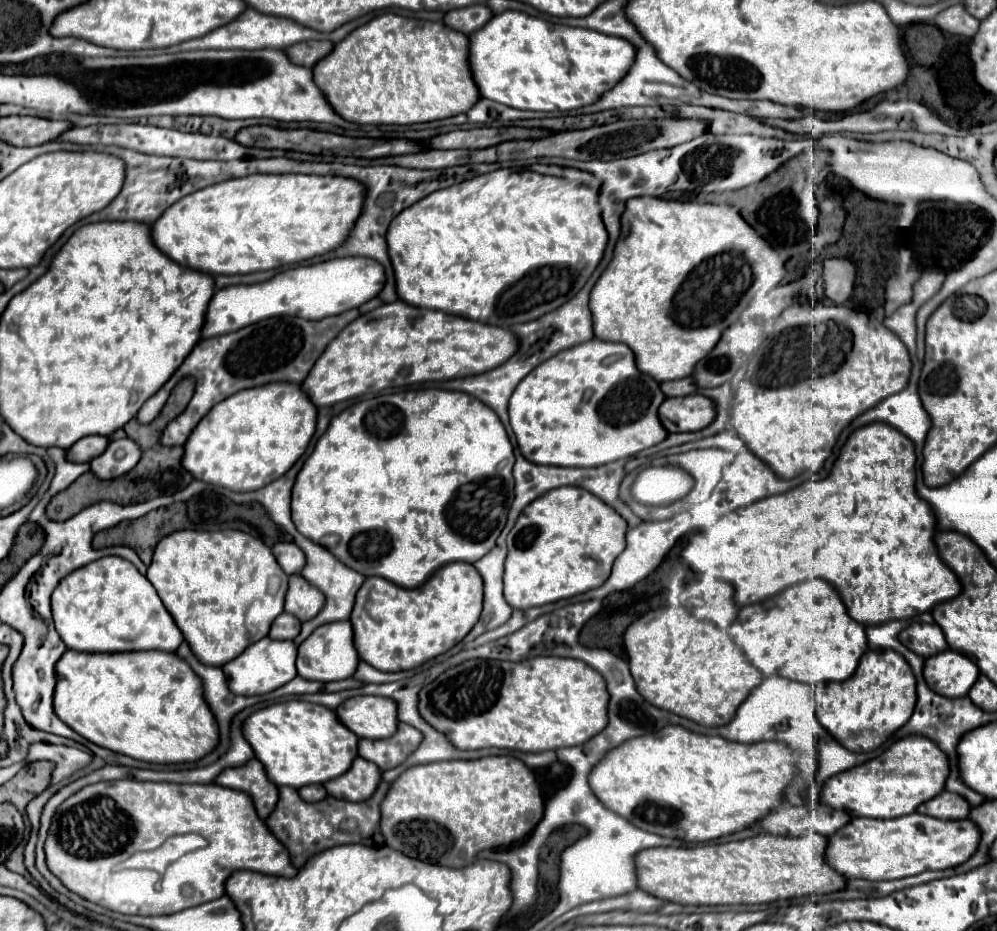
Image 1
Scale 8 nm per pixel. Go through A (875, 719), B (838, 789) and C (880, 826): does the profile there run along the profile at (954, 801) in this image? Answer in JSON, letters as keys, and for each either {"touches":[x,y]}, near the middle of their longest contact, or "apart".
{"A":"apart","B":{"touches":[931,798]},"C":{"touches":[941,818]}}

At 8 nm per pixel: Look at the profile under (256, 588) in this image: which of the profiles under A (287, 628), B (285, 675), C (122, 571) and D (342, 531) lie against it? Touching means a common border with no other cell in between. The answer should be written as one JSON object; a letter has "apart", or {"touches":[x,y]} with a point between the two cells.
{"A":{"touches":[272,622]},"B":{"touches":[245,649]},"C":{"touches":[165,607]},"D":"apart"}

